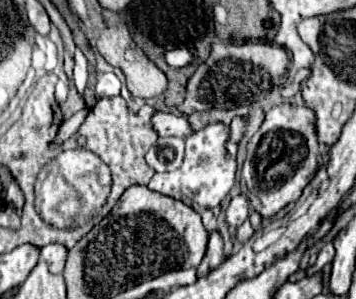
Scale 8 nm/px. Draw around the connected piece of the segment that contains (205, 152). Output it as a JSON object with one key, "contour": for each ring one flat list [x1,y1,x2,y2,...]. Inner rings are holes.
{"contour":[[221,121,209,123,203,129,193,131,193,135,189,135,185,141,185,157,183,157,181,167,169,173,155,173,147,187,151,191,183,201,185,205,197,211,219,207,221,201,229,195,235,183,235,173,237,173,237,161,235,157,227,153,227,147,225,147,227,139,229,139,229,127]]}

